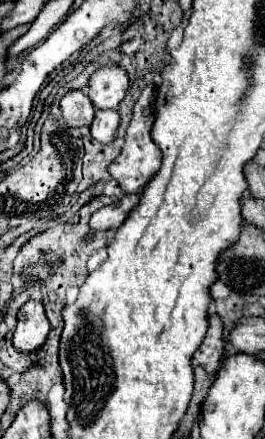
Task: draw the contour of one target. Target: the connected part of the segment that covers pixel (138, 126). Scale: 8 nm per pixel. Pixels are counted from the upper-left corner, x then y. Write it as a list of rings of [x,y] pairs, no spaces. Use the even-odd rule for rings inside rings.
[[[147,86],[141,92],[133,108],[131,124],[125,132],[125,144],[121,148],[121,154],[113,160],[113,164],[109,164],[109,174],[119,184],[121,194],[139,194],[161,166],[161,150],[151,142],[151,124],[155,120],[155,98],[157,98],[155,86]]]

